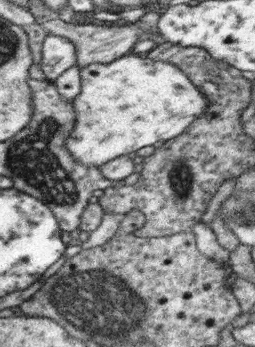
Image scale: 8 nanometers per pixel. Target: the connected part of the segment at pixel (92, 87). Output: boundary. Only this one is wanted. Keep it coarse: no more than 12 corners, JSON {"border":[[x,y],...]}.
{"border":[[169,61],[80,70],[75,161],[99,168],[209,108]]}

